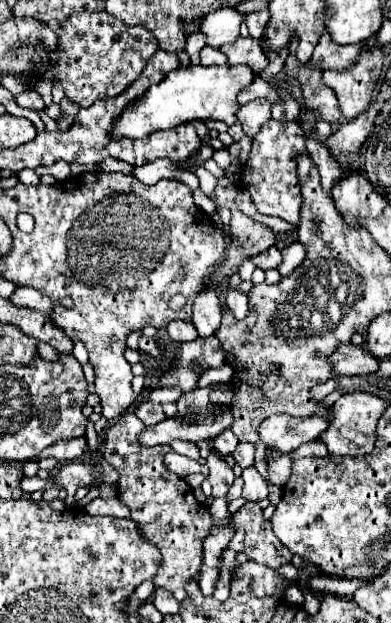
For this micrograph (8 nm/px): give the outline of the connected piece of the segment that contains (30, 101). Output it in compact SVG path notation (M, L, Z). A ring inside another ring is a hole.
M24 91L24 93L20 93L16 97L16 103L18 103L18 107L32 109L36 113L40 113L44 109L44 101L42 101L42 97L36 91Z

